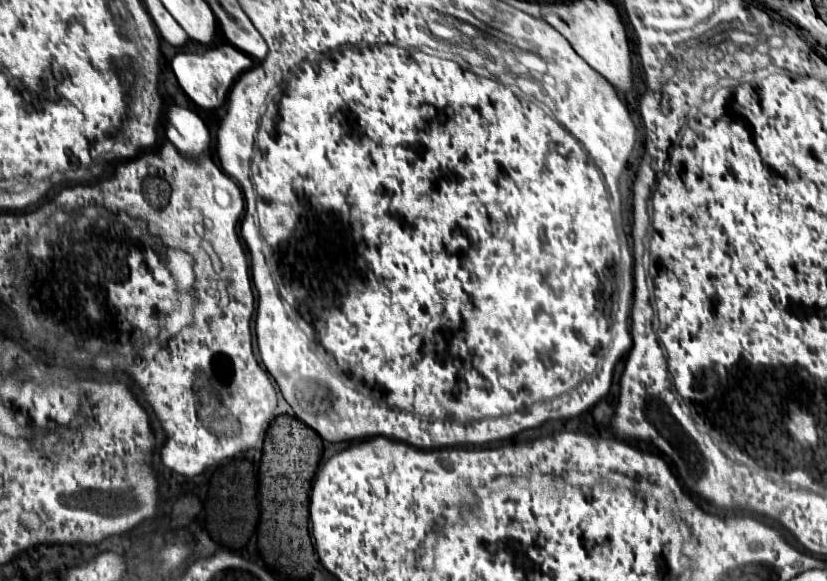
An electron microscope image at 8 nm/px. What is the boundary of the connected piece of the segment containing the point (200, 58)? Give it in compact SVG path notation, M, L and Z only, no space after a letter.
M217 44L213 48L207 48L203 54L179 52L171 60L171 68L173 68L173 72L177 76L177 82L183 88L183 92L197 106L201 106L205 110L221 108L225 104L225 100L227 100L227 94L229 94L231 86L239 78L239 74L243 74L251 66L253 66L253 60L247 54L243 54L241 50L237 50L235 46L231 46L231 44Z

